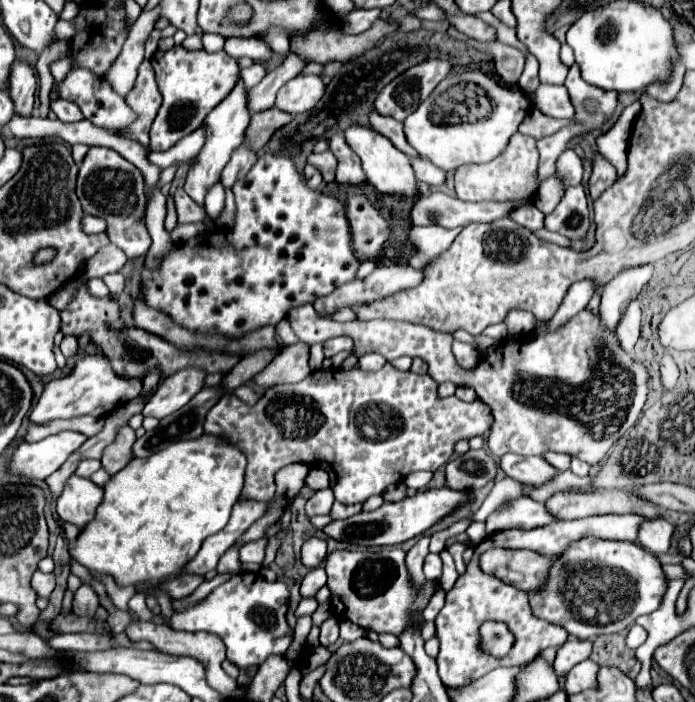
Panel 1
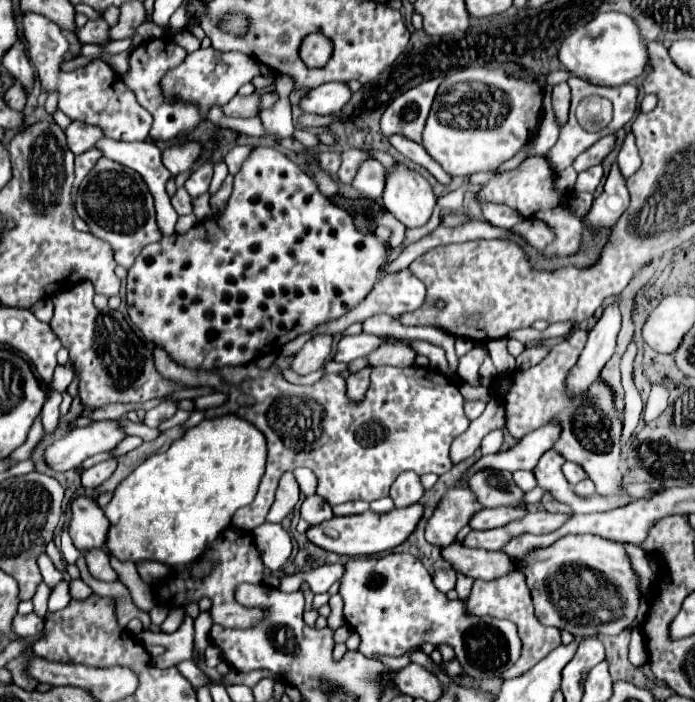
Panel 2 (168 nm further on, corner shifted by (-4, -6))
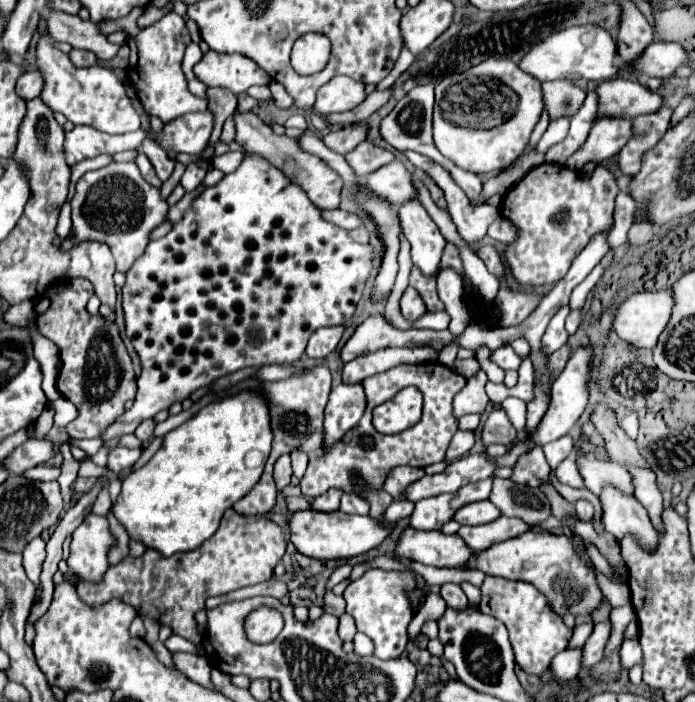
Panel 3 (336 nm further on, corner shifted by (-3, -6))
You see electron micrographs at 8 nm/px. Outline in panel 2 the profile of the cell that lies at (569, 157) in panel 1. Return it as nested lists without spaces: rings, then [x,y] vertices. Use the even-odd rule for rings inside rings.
[[[604,136],[604,138],[600,138],[594,146],[590,146],[586,152],[582,152],[576,160],[574,160],[574,170],[576,172],[584,172],[586,168],[590,168],[590,166],[594,166],[594,164],[600,164],[608,154],[610,154],[610,150],[614,148],[614,136]]]

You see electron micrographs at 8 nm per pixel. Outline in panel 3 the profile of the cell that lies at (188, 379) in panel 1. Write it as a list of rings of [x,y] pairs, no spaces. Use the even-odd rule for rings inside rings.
[[[145,420],[145,422],[139,424],[139,428],[135,430],[135,436],[137,436],[143,444],[147,444],[149,438],[153,436],[153,428],[155,428],[155,422],[153,422],[153,420]]]

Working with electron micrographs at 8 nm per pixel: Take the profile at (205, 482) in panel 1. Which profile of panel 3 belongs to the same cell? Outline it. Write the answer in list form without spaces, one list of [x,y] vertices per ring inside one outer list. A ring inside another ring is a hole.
[[[255,386],[219,398],[203,406],[179,428],[167,432],[155,456],[143,468],[123,478],[123,490],[113,506],[113,512],[133,540],[159,550],[163,556],[193,550],[215,534],[223,512],[255,486],[263,472],[265,460],[269,458],[271,442],[273,432],[269,422],[269,402],[263,388]]]

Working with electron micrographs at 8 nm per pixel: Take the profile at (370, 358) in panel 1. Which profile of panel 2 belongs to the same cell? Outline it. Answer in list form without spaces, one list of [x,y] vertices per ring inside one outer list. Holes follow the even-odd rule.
[[[368,366],[368,368],[362,368],[360,372],[350,374],[346,378],[346,382],[348,382],[348,396],[352,400],[362,400],[364,392],[368,390],[368,384],[370,384],[370,372],[372,372],[372,368]]]

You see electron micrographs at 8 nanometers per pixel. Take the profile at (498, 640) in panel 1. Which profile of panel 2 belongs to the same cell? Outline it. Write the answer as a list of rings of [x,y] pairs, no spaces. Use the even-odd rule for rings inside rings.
[[[388,554],[382,558],[362,558],[346,562],[344,576],[340,578],[340,596],[344,598],[344,618],[348,626],[362,636],[360,652],[372,656],[402,656],[412,648],[430,642],[434,646],[446,642],[456,650],[456,656],[470,678],[494,678],[508,670],[520,658],[520,636],[510,620],[496,620],[490,616],[466,616],[460,600],[448,600],[446,594],[436,590],[430,572],[412,554]]]

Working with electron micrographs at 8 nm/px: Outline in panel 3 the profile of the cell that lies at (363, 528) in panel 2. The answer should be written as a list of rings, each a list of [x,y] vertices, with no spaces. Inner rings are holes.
[[[299,510],[289,514],[287,528],[291,532],[289,540],[295,544],[297,552],[319,560],[339,560],[365,554],[371,548],[377,548],[391,532],[391,524],[385,520],[373,520],[371,516],[349,516],[341,510],[335,512]]]

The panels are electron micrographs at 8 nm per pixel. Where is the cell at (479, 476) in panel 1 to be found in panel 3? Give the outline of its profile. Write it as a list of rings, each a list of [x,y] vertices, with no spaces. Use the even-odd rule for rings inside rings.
[[[495,478],[489,500],[505,516],[521,518],[531,528],[541,526],[551,514],[551,504],[539,488],[515,484],[509,478]]]

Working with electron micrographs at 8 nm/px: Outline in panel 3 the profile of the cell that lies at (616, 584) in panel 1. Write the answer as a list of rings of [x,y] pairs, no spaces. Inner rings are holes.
[[[525,532],[513,540],[499,542],[487,552],[477,552],[467,560],[465,570],[481,570],[487,576],[501,576],[507,580],[525,580],[541,590],[557,614],[571,612],[573,616],[591,616],[601,604],[601,590],[593,570],[575,554],[573,540],[549,532]]]

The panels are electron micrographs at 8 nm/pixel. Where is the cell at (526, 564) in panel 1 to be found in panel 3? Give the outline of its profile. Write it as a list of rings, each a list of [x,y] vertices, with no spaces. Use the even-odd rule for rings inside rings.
[[[407,526],[395,546],[397,558],[421,562],[437,568],[463,568],[473,550],[469,550],[459,536],[445,536],[439,530],[419,532]]]

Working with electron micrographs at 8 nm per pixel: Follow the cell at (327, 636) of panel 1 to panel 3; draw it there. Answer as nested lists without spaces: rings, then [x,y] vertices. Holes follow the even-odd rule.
[[[343,614],[343,616],[339,618],[339,636],[341,636],[341,640],[343,640],[343,642],[349,642],[349,640],[353,640],[355,634],[357,634],[355,622],[351,620],[349,614]]]

